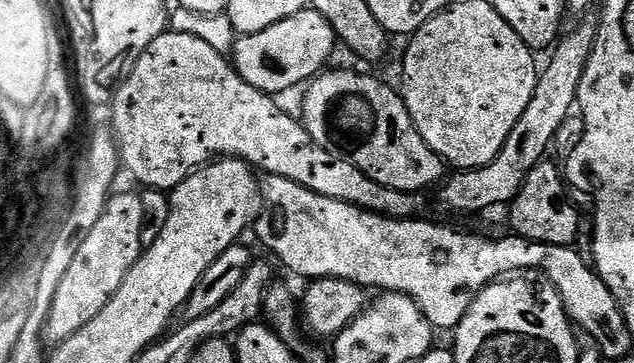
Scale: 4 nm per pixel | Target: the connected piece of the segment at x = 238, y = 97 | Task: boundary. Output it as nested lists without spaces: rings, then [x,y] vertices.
[[[167,30],[154,39],[152,46],[148,46],[148,50],[144,50],[144,54],[140,54],[136,66],[129,72],[126,79],[118,85],[112,97],[112,109],[114,108],[112,131],[118,142],[121,167],[125,171],[127,168],[147,189],[172,190],[177,184],[184,182],[192,170],[197,170],[211,163],[212,158],[233,158],[244,160],[255,169],[261,170],[263,168],[261,170],[263,173],[288,178],[324,198],[336,198],[340,202],[355,204],[357,208],[364,208],[367,212],[376,212],[380,216],[389,216],[391,220],[408,220],[415,214],[425,213],[422,211],[426,208],[426,198],[428,198],[426,192],[401,192],[400,190],[392,190],[388,186],[380,186],[380,182],[368,178],[368,174],[364,174],[364,170],[356,170],[356,166],[352,162],[348,162],[344,158],[336,158],[336,154],[328,154],[328,150],[324,150],[324,146],[316,146],[316,142],[312,142],[312,138],[306,127],[303,126],[301,119],[294,117],[293,120],[288,113],[282,112],[281,106],[274,100],[277,99],[273,95],[256,90],[256,86],[248,86],[248,82],[244,82],[244,78],[240,78],[240,74],[235,70],[233,63],[225,55],[217,53],[211,46],[208,46],[208,43],[204,42],[203,39],[193,37],[192,34]]]

